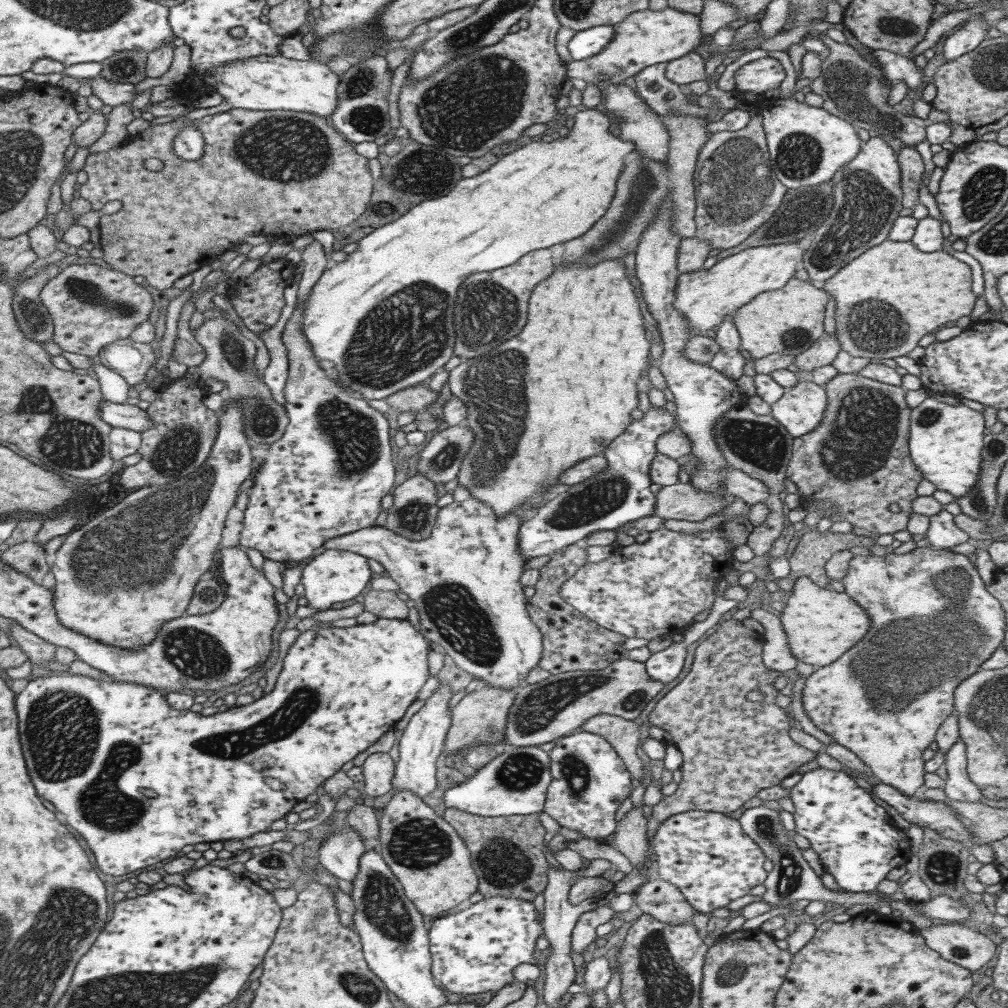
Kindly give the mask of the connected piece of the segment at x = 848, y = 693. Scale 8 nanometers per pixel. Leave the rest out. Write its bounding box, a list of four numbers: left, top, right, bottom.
[802,546,1005,796]

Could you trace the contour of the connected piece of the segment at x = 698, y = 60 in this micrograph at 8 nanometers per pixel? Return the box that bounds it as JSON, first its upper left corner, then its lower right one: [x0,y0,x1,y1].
[665,52,706,88]

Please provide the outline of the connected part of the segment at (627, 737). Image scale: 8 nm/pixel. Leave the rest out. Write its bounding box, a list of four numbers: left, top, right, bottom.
[581,714,646,782]

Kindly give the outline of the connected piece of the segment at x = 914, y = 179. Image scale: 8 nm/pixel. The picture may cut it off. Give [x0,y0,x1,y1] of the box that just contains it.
[897,146,924,208]

